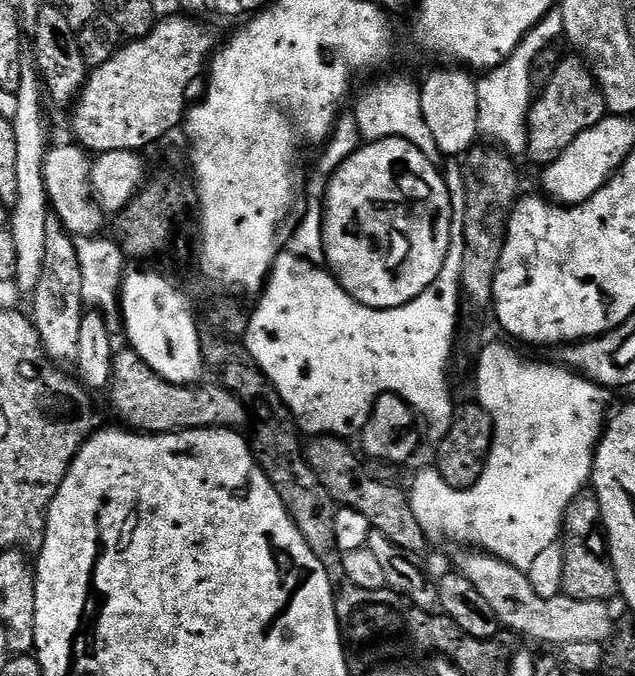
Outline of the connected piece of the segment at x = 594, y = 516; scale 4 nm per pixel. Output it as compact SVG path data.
M581 494L570 502L564 515L562 529L562 547L564 561L562 562L563 595L575 600L602 600L612 602L617 599L616 572L612 561L608 559L606 544L602 539L600 522L600 507L595 495Z

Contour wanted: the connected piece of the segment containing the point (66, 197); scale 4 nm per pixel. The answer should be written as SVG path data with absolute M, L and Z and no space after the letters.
M75 142L60 144L57 148L49 147L44 158L44 189L48 191L48 202L51 211L68 229L73 237L99 237L100 227L106 219L105 213L94 199L90 187L92 164L85 149Z

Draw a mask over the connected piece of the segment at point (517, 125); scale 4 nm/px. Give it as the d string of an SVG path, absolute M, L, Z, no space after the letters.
M558 10L547 12L547 14L545 14L545 16L525 34L519 46L515 48L515 50L513 50L500 65L494 69L485 71L483 75L481 75L484 77L479 77L479 79L476 80L476 89L478 90L478 122L480 123L480 136L483 137L483 139L488 139L485 141L491 142L495 147L499 148L501 152L507 152L508 155L513 158L519 158L519 156L523 157L528 150L528 111L532 109L532 101L534 99L534 89L532 86L532 67L534 66L534 58L538 58L538 54L542 54L542 50L553 47L553 45L557 43L555 40L558 38L561 39L563 36L564 23L562 22L562 14Z

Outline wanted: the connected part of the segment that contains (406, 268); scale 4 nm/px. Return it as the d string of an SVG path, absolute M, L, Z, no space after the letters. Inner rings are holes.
M388 137L372 143L365 143L352 156L342 162L339 169L332 173L327 181L328 193L322 200L323 207L323 243L324 255L327 267L330 269L340 287L345 288L356 301L371 308L397 308L422 294L434 278L438 278L438 270L442 270L442 262L446 262L446 250L450 250L450 193L448 192L448 180L440 177L441 169L432 164L426 155L418 151L408 141L398 137Z

